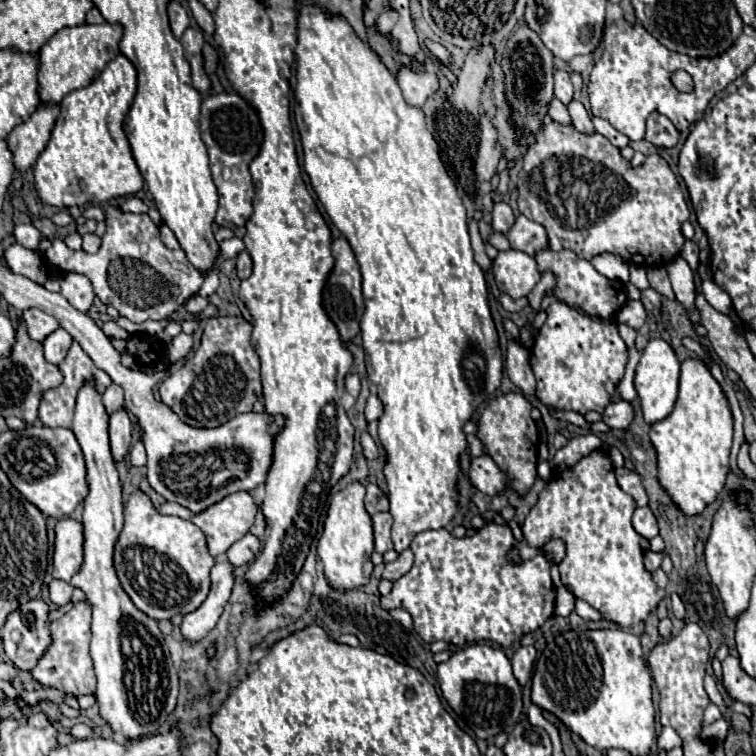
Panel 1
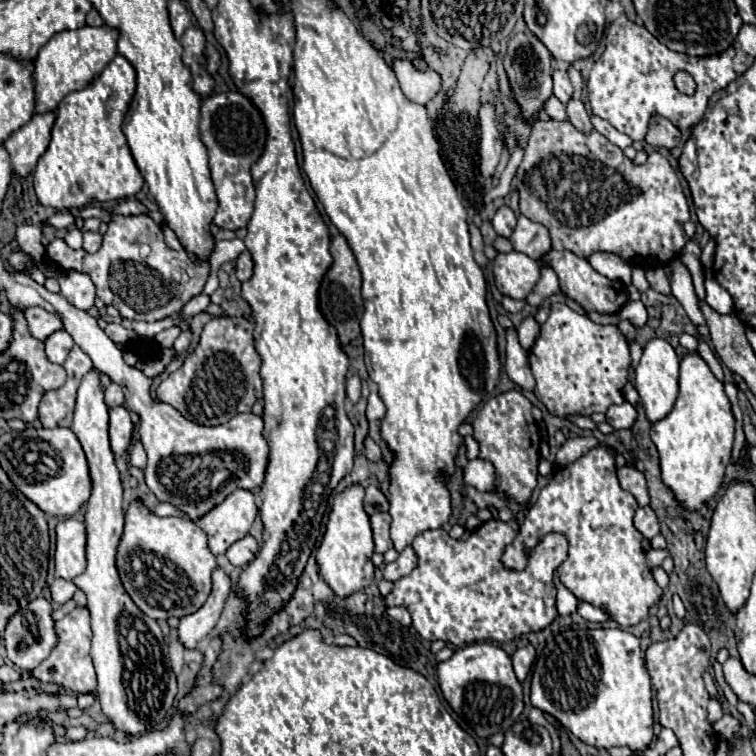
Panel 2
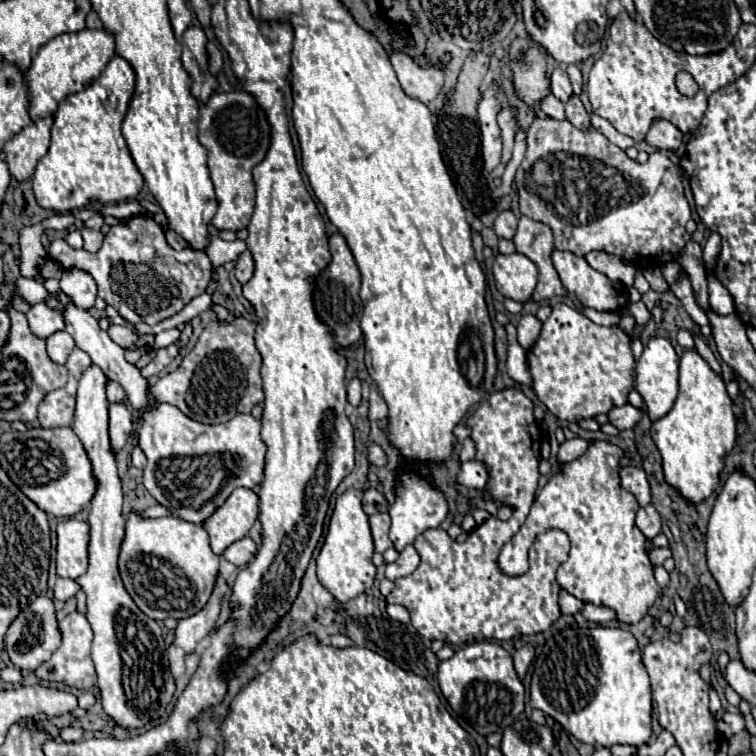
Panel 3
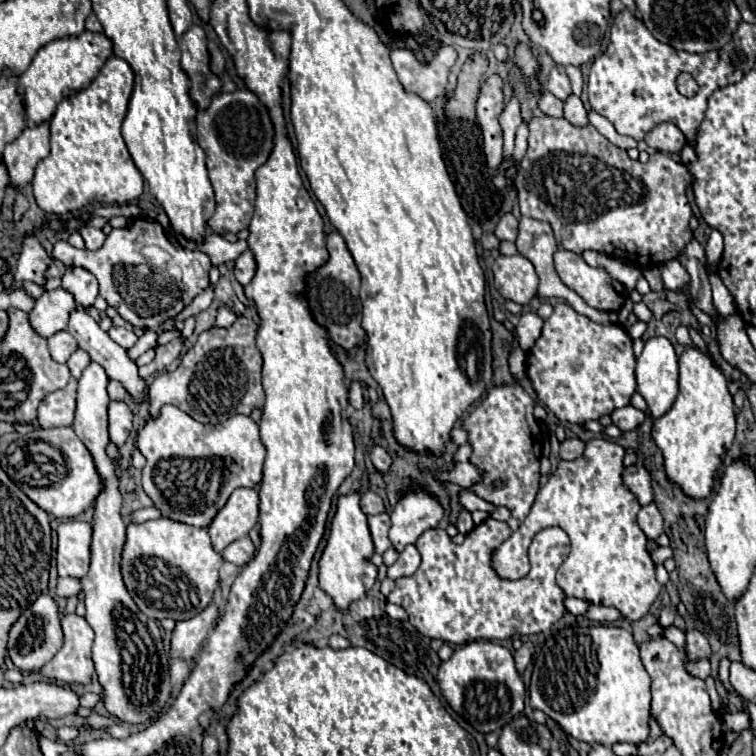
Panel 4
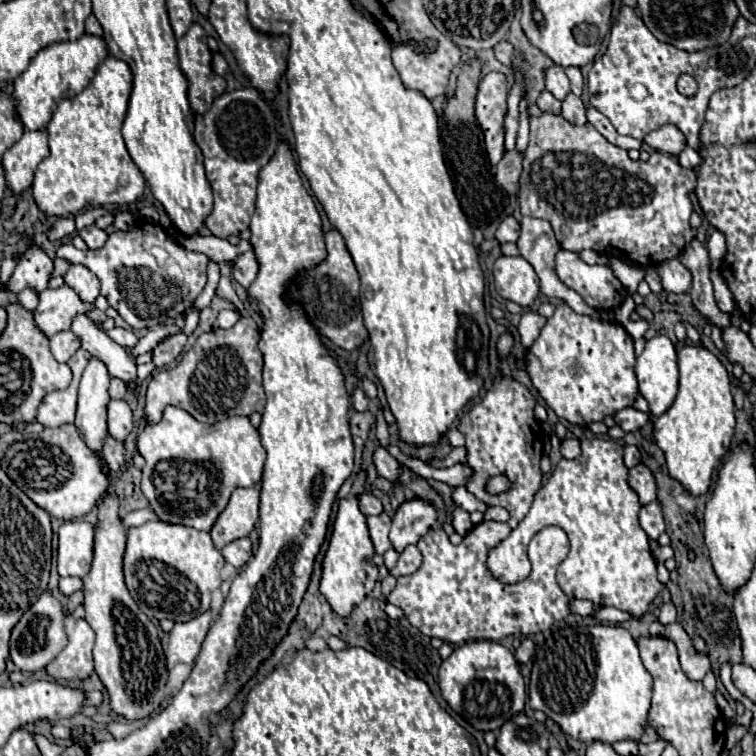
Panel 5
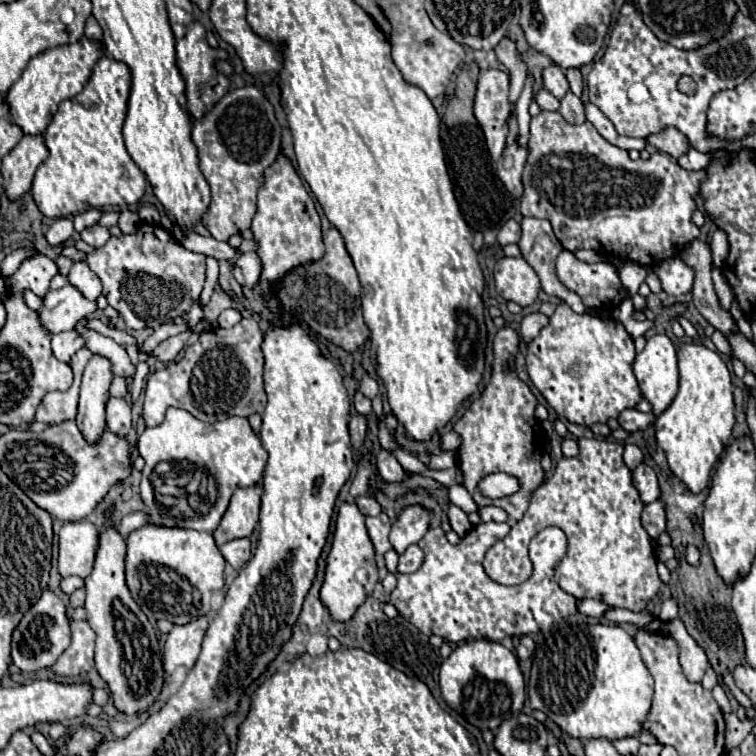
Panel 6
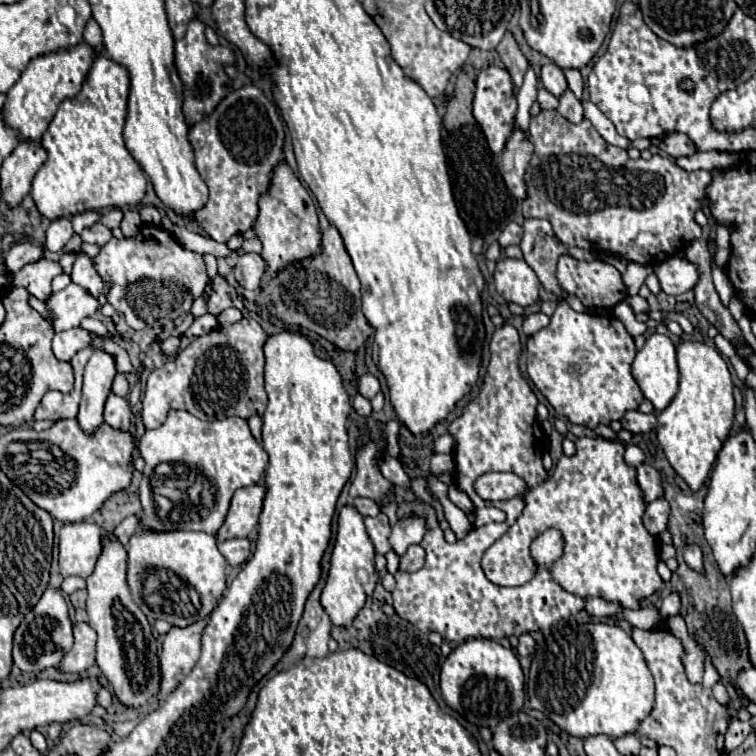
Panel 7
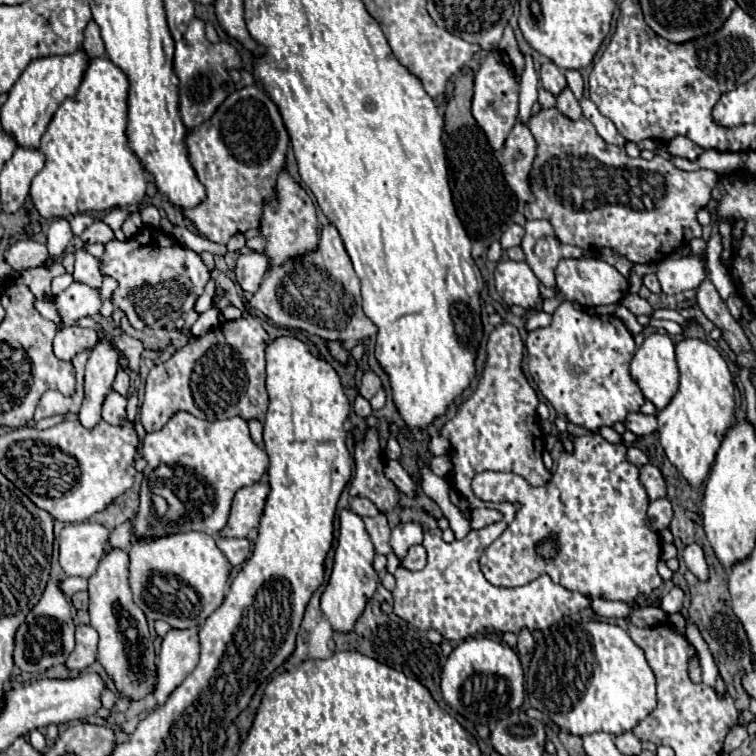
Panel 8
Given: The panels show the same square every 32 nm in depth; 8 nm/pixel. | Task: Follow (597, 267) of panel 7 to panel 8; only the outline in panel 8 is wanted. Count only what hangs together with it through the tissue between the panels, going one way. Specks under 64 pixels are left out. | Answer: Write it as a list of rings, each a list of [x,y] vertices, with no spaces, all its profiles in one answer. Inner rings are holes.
[[[566,258],[560,260],[558,268],[556,268],[556,294],[554,298],[544,300],[542,308],[544,312],[553,314],[558,304],[568,300],[568,302],[576,302],[580,306],[600,306],[600,304],[614,304],[620,302],[622,296],[626,294],[626,278],[622,278],[622,274],[606,264],[600,258]]]

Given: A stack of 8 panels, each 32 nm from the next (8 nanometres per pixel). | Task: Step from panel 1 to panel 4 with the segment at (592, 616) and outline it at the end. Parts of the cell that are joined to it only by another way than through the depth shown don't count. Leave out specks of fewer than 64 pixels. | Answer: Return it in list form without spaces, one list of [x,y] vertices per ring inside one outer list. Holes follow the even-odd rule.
[[[590,606],[586,616],[590,620],[596,620],[596,622],[618,622],[618,620],[624,620],[624,616],[616,610],[616,608],[608,608],[608,606]]]

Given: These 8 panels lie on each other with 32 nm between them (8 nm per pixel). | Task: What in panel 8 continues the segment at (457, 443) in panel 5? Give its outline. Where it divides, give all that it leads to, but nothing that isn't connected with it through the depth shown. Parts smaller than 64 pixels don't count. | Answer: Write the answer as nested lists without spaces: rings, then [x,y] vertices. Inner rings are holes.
[[[442,436],[432,437],[429,443],[429,451],[433,456],[440,456],[448,453],[450,442]]]

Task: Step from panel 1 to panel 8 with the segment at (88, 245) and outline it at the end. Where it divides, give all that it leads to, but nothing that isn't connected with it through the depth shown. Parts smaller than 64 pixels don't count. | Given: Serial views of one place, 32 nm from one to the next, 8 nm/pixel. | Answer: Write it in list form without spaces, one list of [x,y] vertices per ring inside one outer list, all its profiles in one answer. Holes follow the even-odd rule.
[[[96,220],[92,226],[88,226],[88,228],[82,232],[80,240],[82,240],[84,244],[96,244],[96,242],[108,244],[110,240],[114,240],[114,232],[110,230],[110,226],[108,226],[108,224],[104,224],[104,222]]]

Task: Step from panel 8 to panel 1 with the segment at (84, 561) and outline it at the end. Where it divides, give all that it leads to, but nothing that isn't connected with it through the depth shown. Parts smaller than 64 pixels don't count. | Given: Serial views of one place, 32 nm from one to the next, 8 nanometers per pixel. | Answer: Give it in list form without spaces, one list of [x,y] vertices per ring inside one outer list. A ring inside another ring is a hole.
[[[62,518],[56,524],[54,546],[54,578],[70,580],[84,564],[84,528],[72,518]]]

